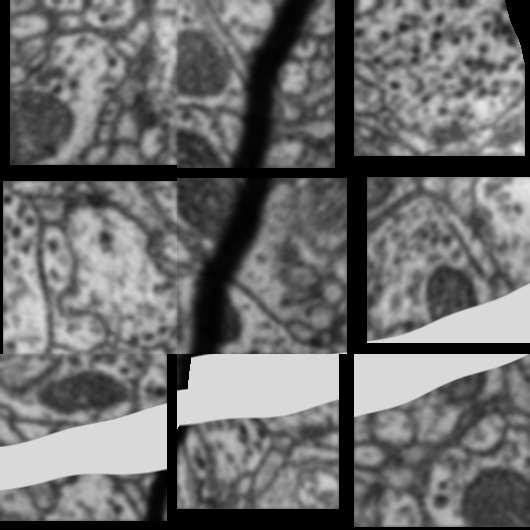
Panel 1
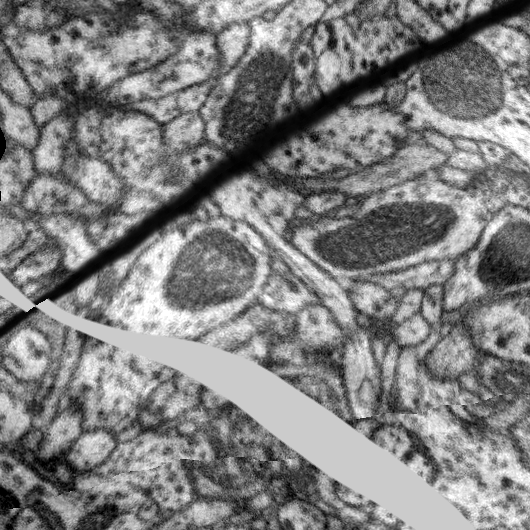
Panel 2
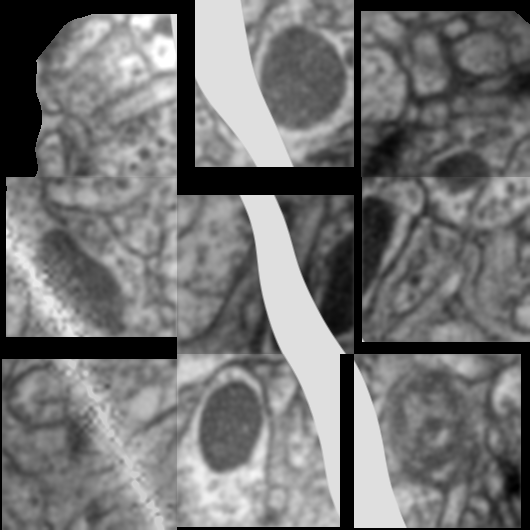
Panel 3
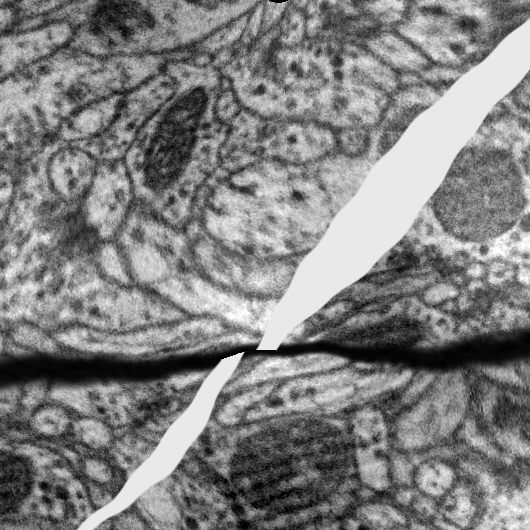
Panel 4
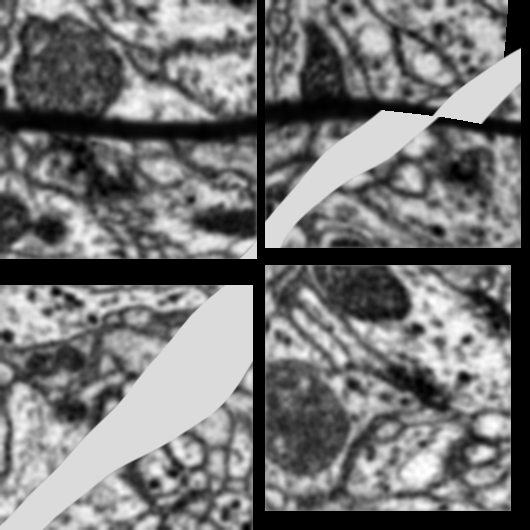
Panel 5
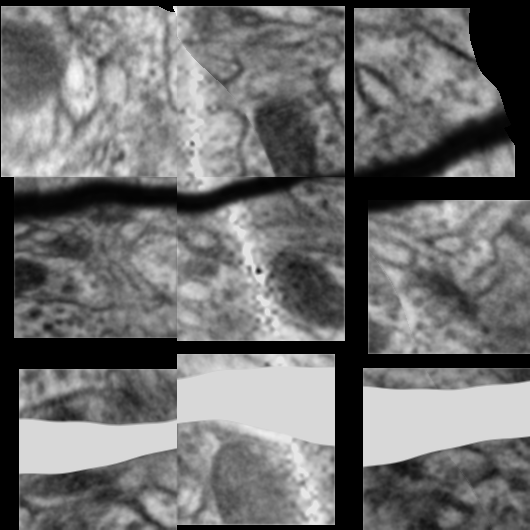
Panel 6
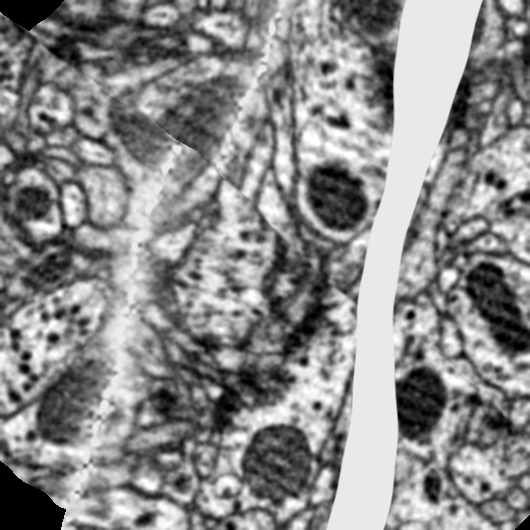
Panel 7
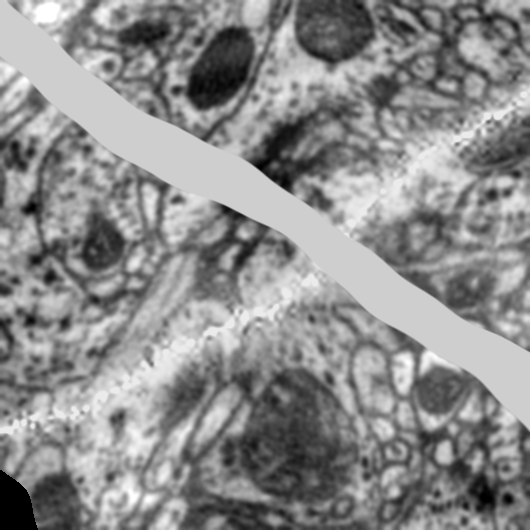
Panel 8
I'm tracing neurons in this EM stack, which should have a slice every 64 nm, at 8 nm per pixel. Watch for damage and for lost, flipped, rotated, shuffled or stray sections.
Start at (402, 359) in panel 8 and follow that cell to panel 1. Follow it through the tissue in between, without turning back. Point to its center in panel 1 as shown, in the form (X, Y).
(292, 76)

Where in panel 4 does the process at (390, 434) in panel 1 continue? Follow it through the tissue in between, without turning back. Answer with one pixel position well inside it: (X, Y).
(94, 433)

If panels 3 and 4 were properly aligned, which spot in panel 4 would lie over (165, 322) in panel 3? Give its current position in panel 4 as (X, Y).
(185, 223)

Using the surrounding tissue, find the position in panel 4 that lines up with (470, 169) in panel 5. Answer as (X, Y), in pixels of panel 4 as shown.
(74, 232)

